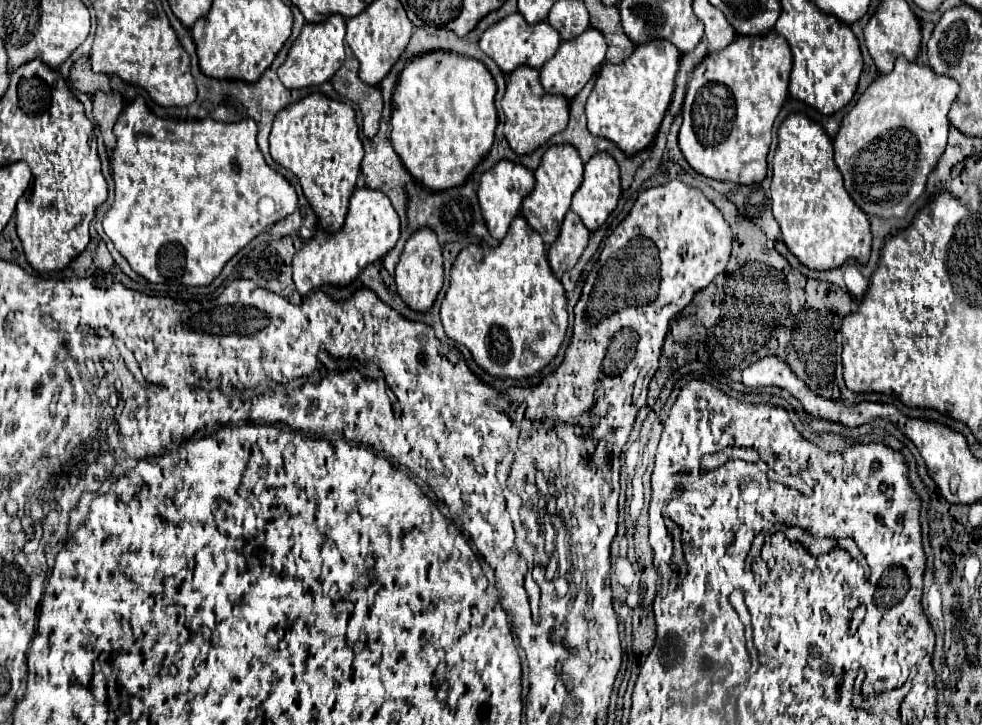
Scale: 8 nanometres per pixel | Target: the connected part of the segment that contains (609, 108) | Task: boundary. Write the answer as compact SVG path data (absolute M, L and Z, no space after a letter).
M652 40L634 48L620 64L604 64L586 102L588 130L612 140L624 154L634 156L648 148L660 128L674 92L680 52L668 40Z

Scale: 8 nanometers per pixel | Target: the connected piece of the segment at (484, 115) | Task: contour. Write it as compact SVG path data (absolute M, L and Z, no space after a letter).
M428 52L406 64L392 96L390 142L412 178L434 192L456 188L486 158L494 142L496 84L480 60L456 56L454 52Z

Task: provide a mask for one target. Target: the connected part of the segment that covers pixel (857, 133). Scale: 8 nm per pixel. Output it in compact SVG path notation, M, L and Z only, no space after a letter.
M900 56L890 74L878 76L856 106L844 116L838 136L834 138L834 162L844 178L850 198L866 216L904 218L908 208L920 198L926 188L928 174L936 168L946 148L948 110L958 96L958 84L952 78L936 76L930 66L918 66Z

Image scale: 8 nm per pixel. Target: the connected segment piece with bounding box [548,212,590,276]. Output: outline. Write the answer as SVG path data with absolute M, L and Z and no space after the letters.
M568 212L564 218L560 236L548 250L548 262L556 276L562 276L564 272L576 266L578 258L588 246L588 238L590 238L590 232L582 224L582 220L576 214Z

